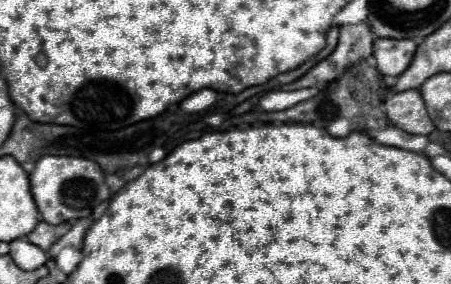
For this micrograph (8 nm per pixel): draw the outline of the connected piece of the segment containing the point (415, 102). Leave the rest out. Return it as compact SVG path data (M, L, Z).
M418 90L392 92L384 100L384 106L390 122L408 134L428 136L434 130L434 124L426 112L424 100Z

